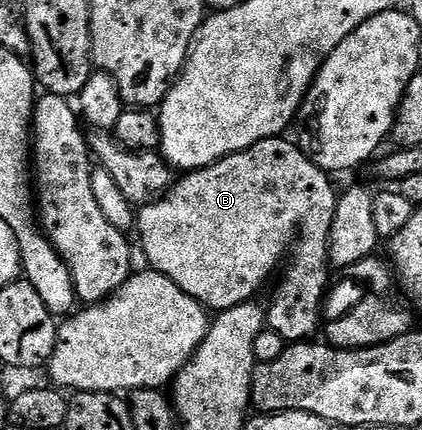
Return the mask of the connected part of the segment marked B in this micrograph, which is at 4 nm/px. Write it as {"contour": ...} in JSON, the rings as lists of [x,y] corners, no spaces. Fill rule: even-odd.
{"contour":[[[285,136],[269,137],[244,151],[220,159],[215,165],[209,165],[206,169],[187,172],[179,176],[182,178],[179,181],[177,178],[158,200],[141,206],[136,213],[136,234],[138,233],[139,239],[142,240],[142,249],[146,252],[147,263],[150,264],[147,266],[153,272],[172,279],[172,283],[176,283],[180,291],[192,295],[192,299],[196,299],[210,311],[230,309],[230,297],[244,297],[247,301],[255,300],[259,296],[257,293],[261,291],[262,284],[273,275],[278,260],[282,256],[284,258],[287,256],[288,250],[297,239],[299,233],[295,230],[295,225],[298,225],[298,221],[310,221],[310,225],[314,225],[318,217],[330,217],[330,205],[338,205],[339,194],[334,193],[334,185],[330,182],[333,181],[331,174],[316,167],[316,163],[312,163],[312,159],[308,159],[308,155],[304,155],[304,151],[295,142],[293,145],[292,142],[286,140]]]}

